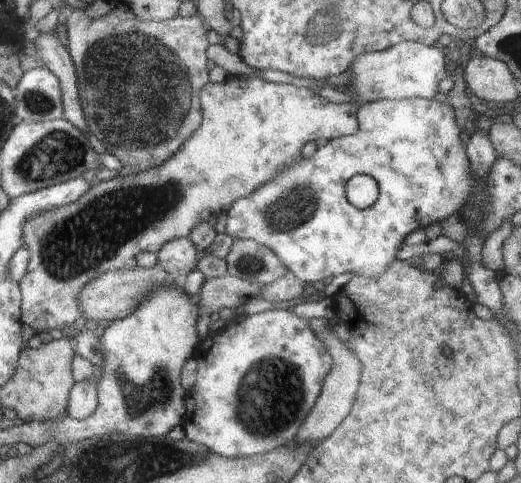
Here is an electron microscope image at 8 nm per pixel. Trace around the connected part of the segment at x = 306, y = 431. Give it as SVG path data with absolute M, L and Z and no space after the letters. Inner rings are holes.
M326 318L310 319L310 328L315 336L325 345L327 352L331 355L331 372L323 381L321 394L318 396L315 406L304 420L296 436L296 445L298 443L309 442L314 446L327 438L338 427L338 424L350 413L355 402L358 386L361 382L362 366L358 356L347 349L346 343L343 343L338 336L334 335L332 326L335 324Z

